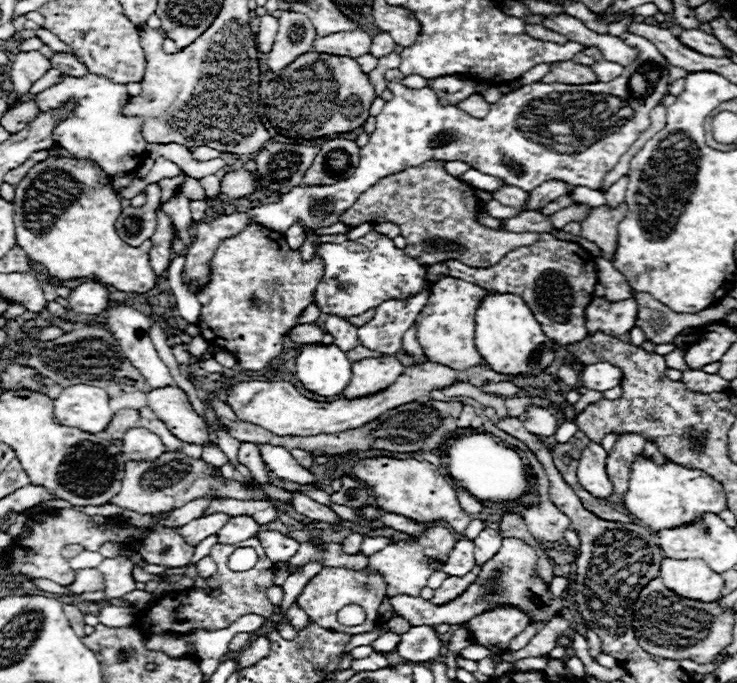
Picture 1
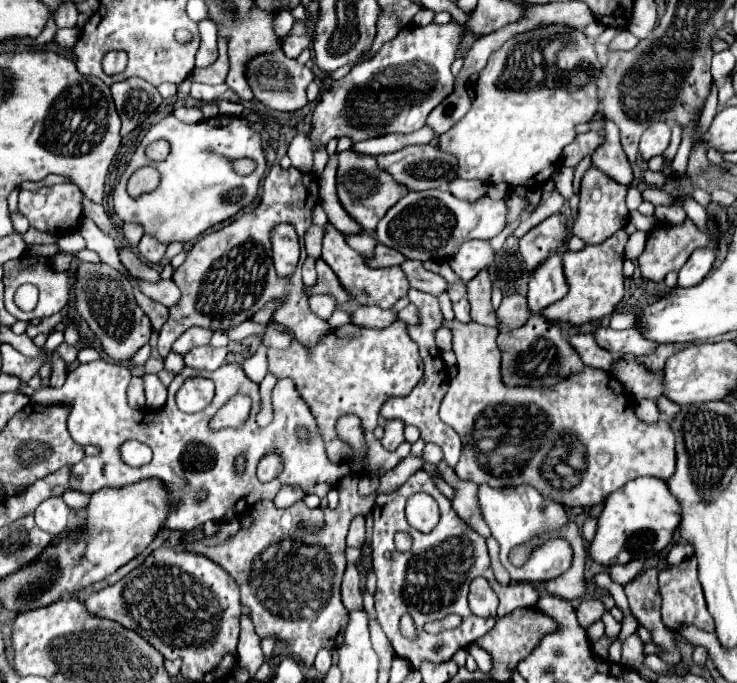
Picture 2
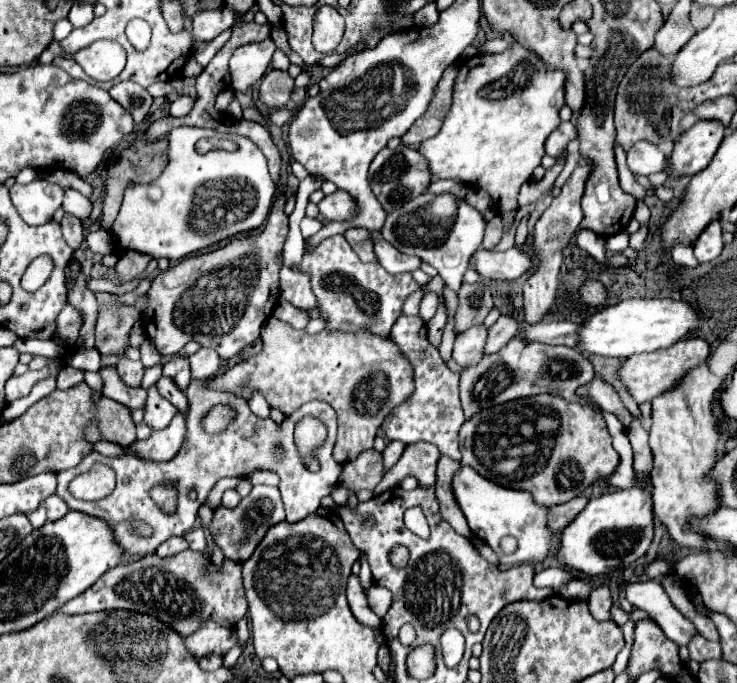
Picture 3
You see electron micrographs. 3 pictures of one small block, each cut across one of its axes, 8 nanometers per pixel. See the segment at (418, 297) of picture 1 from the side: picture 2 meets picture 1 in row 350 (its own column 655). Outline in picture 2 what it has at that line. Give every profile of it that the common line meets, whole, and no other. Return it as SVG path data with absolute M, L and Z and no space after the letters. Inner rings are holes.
M616 358L614 376L624 384L624 390L634 398L650 398L656 400L662 396L662 372L648 372L644 366L638 366L636 362L624 362L622 358Z

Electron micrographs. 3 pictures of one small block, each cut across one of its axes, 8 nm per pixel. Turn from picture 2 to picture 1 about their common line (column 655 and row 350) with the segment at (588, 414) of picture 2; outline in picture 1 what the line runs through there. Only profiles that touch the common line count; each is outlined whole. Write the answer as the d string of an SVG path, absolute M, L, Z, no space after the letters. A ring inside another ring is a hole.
M442 278L432 285L432 294L428 304L416 318L416 340L426 350L426 356L432 362L444 364L456 372L464 372L472 366L482 364L482 356L474 348L474 326L476 326L476 310L482 298L488 292L474 284L468 284L458 278Z

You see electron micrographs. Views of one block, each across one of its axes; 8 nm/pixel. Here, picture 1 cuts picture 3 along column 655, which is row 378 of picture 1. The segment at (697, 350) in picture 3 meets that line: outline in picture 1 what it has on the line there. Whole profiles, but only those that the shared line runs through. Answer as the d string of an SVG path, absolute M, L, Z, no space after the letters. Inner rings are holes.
M364 358L352 364L352 380L344 390L344 398L364 398L386 390L404 374L404 366L394 358Z

